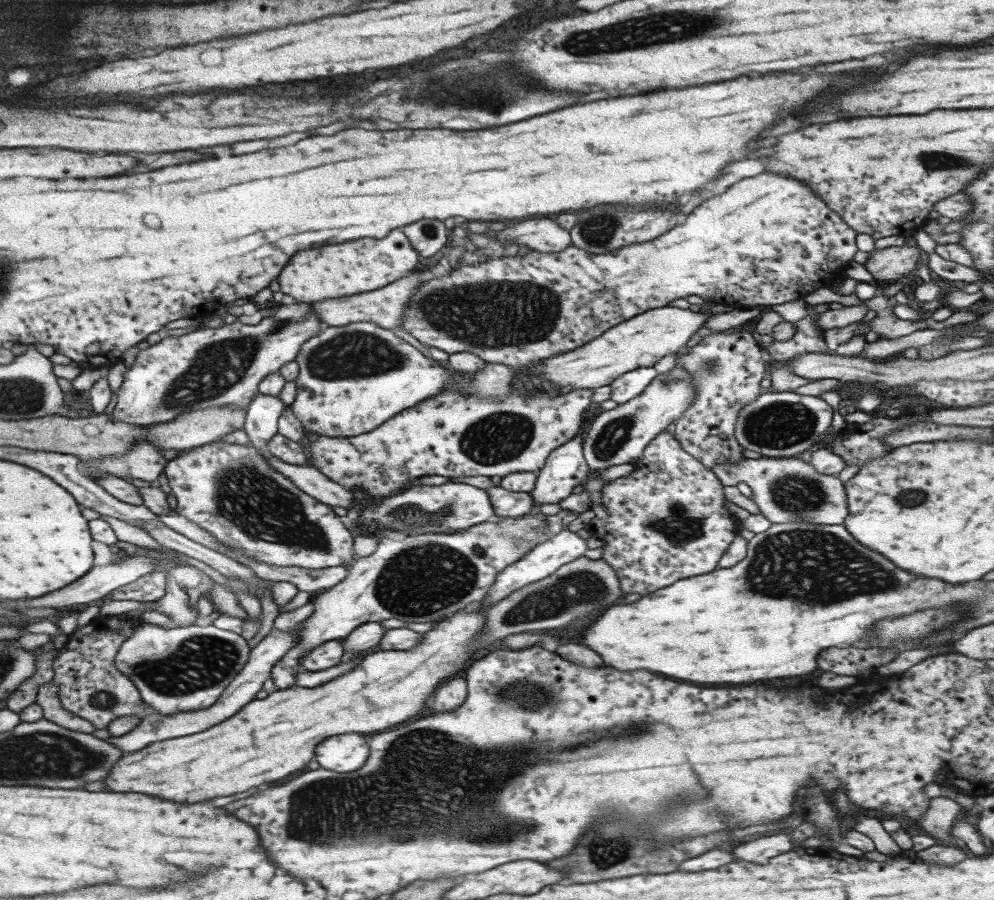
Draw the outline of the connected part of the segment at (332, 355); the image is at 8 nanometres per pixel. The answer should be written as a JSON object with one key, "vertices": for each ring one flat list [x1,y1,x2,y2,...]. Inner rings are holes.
{"vertices":[[372,321,326,328,318,332,318,335,310,337,300,347,295,361,299,366,299,373,294,380,297,394,291,403,294,416,308,433,330,438,371,432,407,408,414,408,424,400,439,396,445,390,461,388,455,386,457,382,452,369,426,357,420,350,394,335,394,330,380,328]]}

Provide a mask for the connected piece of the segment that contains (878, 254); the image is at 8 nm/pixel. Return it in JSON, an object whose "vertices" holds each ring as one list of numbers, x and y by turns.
{"vertices":[[912,235,906,238,904,246,888,247,872,251,870,259,864,268,874,276,873,283,889,285,900,280,903,276,910,276,915,272,916,262,920,258,922,249]]}

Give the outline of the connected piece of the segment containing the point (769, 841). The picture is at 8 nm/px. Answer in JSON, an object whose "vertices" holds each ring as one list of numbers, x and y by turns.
{"vertices":[[778,834,778,836,770,836,770,838,760,838,748,844,742,844,738,848,734,848,734,862,754,862,754,864,768,864,770,858,774,858,776,854,784,854,792,850,790,846,790,836,786,834]]}

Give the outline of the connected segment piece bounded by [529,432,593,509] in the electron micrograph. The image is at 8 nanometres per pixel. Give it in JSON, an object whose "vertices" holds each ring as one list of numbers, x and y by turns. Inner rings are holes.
{"vertices":[[579,432,548,456,545,466,538,472,534,488,529,492,536,509,542,504,560,504,572,494,575,486,583,485,593,474,583,456,583,442]]}

